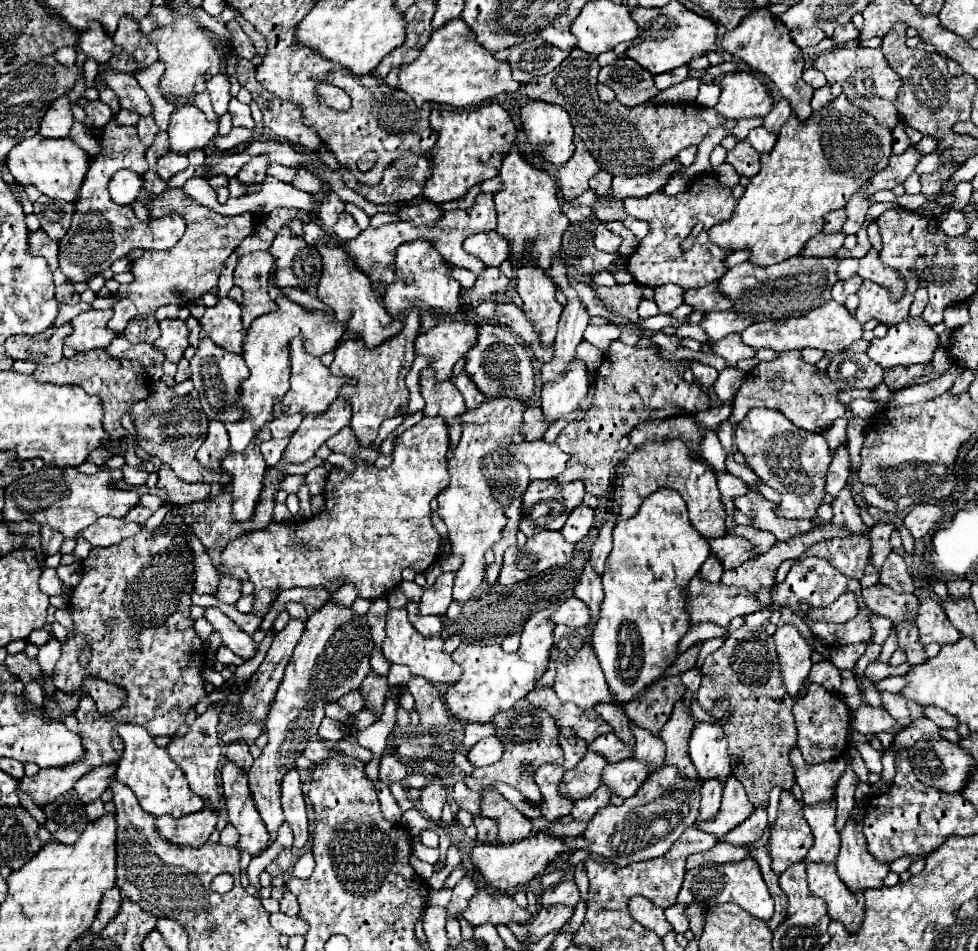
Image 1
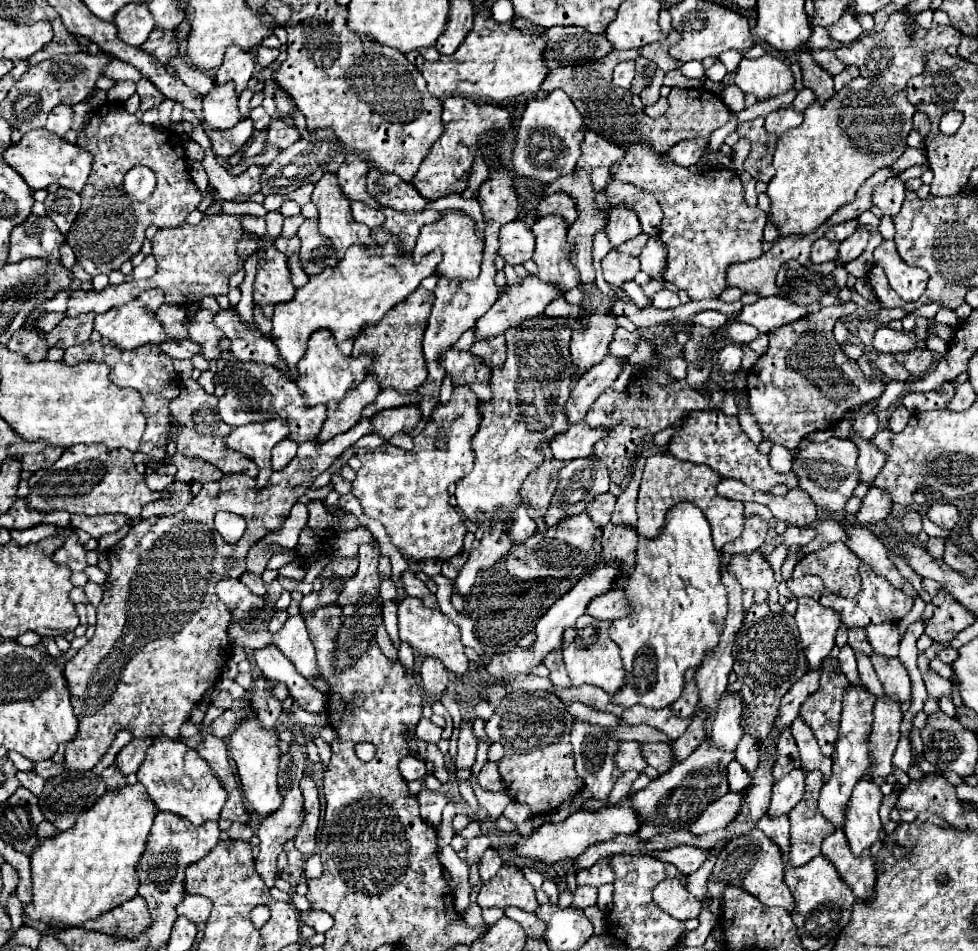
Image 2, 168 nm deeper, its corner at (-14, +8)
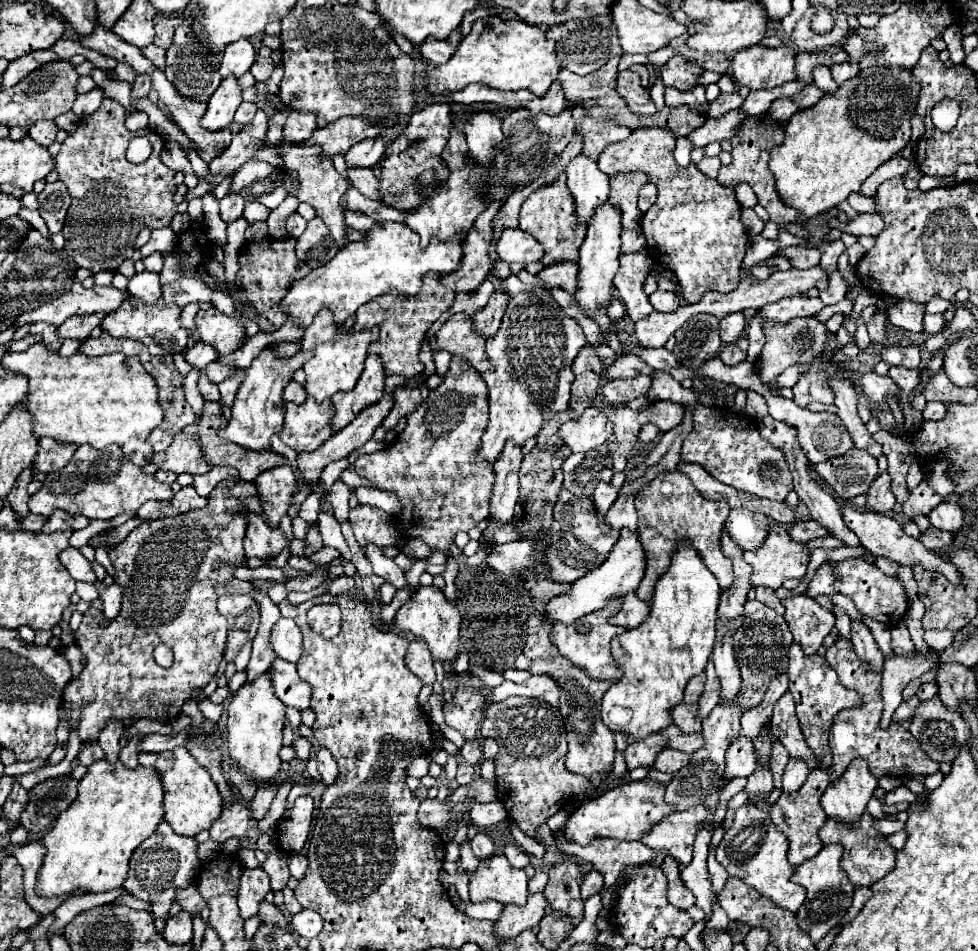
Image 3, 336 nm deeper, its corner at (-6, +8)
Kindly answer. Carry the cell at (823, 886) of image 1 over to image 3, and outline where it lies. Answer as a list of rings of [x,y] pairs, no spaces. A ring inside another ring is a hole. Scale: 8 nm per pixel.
[[[864,816],[864,820],[860,822],[860,828],[856,828],[856,832],[848,832],[848,828],[840,828],[840,824],[832,824],[832,820],[828,820],[818,836],[820,836],[820,842],[822,846],[826,844],[840,844],[844,848],[844,854],[842,854],[842,868],[844,872],[848,874],[848,880],[852,882],[852,886],[870,886],[874,884],[876,880],[880,880],[884,874],[890,872],[894,860],[892,860],[892,852],[894,848],[888,846],[886,848],[886,842],[884,842],[884,836],[878,834],[874,828],[872,828],[872,816]]]

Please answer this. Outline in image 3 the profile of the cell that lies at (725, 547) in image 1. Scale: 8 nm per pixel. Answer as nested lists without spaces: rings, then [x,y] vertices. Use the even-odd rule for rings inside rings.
[[[808,520],[808,522],[796,522],[794,528],[788,530],[790,538],[796,540],[796,542],[810,542],[814,538],[820,538],[820,536],[826,536],[824,528],[820,528],[820,524],[816,524],[814,520]]]

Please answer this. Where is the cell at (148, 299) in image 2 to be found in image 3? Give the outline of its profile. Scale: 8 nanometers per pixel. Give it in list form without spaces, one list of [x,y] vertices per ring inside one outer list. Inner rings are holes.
[[[156,272],[134,274],[128,282],[128,292],[140,298],[144,304],[156,304],[160,298],[160,282]]]

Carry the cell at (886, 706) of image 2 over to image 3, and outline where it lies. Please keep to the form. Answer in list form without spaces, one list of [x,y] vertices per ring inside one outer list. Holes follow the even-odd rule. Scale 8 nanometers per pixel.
[[[936,652],[930,658],[922,658],[922,656],[914,656],[912,660],[902,658],[902,656],[892,656],[886,658],[884,662],[884,672],[882,672],[882,700],[884,700],[884,708],[882,708],[882,718],[880,718],[880,728],[888,728],[894,710],[900,706],[902,702],[902,690],[904,686],[922,676],[924,672],[928,672],[936,662]]]

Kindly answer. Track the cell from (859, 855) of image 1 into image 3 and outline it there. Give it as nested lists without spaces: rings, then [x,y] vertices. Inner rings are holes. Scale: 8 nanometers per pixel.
[[[854,760],[844,776],[830,784],[822,794],[822,808],[828,818],[846,826],[856,826],[866,812],[868,800],[874,796],[878,780],[868,772],[868,764]]]

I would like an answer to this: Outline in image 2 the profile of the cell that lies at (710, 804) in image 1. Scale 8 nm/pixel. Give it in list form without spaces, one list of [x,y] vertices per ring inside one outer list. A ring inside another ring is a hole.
[[[730,762],[728,764],[728,782],[730,782],[730,792],[744,792],[752,778],[750,778],[750,772],[740,764],[740,762]]]

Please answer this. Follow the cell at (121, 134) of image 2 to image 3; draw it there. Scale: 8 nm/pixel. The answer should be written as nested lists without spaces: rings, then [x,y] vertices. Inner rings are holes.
[[[104,98],[102,106],[90,114],[84,116],[78,122],[78,128],[68,134],[68,138],[62,142],[60,152],[56,156],[56,172],[60,180],[68,186],[68,192],[72,196],[72,206],[68,208],[66,224],[64,224],[64,238],[66,238],[66,254],[80,266],[88,268],[90,272],[100,272],[100,270],[118,270],[118,266],[128,260],[134,252],[134,240],[140,232],[140,228],[148,226],[150,230],[168,226],[174,218],[176,202],[174,202],[174,170],[170,170],[162,160],[160,154],[164,150],[164,138],[156,132],[148,132],[148,138],[152,142],[152,154],[146,162],[142,164],[132,164],[126,160],[126,148],[128,142],[136,136],[124,126],[124,106],[118,102]]]

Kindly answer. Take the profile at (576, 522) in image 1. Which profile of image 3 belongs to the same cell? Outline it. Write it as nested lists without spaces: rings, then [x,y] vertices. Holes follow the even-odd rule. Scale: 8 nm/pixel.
[[[600,482],[594,490],[594,508],[596,508],[596,514],[598,518],[604,518],[608,508],[614,504],[614,500],[618,498],[618,490],[610,484],[604,484]]]

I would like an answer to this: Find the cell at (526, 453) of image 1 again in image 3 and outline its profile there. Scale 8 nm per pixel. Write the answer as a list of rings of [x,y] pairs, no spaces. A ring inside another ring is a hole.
[[[588,406],[578,420],[562,424],[558,436],[572,452],[588,452],[606,440],[614,440],[612,422],[596,406]]]

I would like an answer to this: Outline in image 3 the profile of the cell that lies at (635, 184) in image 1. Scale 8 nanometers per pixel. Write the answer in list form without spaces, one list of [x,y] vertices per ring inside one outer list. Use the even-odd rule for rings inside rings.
[[[732,110],[720,118],[708,118],[704,126],[696,128],[694,132],[690,132],[686,138],[692,142],[694,148],[702,148],[710,142],[722,142],[722,140],[730,140],[736,134],[736,124],[740,124],[740,120],[746,114],[740,110]]]

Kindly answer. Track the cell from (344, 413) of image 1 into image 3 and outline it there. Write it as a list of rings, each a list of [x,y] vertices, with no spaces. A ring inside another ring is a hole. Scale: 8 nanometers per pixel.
[[[368,356],[364,372],[362,372],[360,380],[356,382],[354,390],[338,392],[336,396],[332,396],[334,414],[332,414],[330,426],[334,432],[348,426],[362,408],[366,408],[366,406],[370,406],[382,398],[384,378],[386,376],[384,376],[384,368],[380,364],[380,358]]]

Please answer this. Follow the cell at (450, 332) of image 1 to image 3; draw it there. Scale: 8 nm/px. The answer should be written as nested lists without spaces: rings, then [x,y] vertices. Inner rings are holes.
[[[576,262],[552,264],[536,274],[536,278],[550,288],[562,288],[566,292],[576,292]]]

